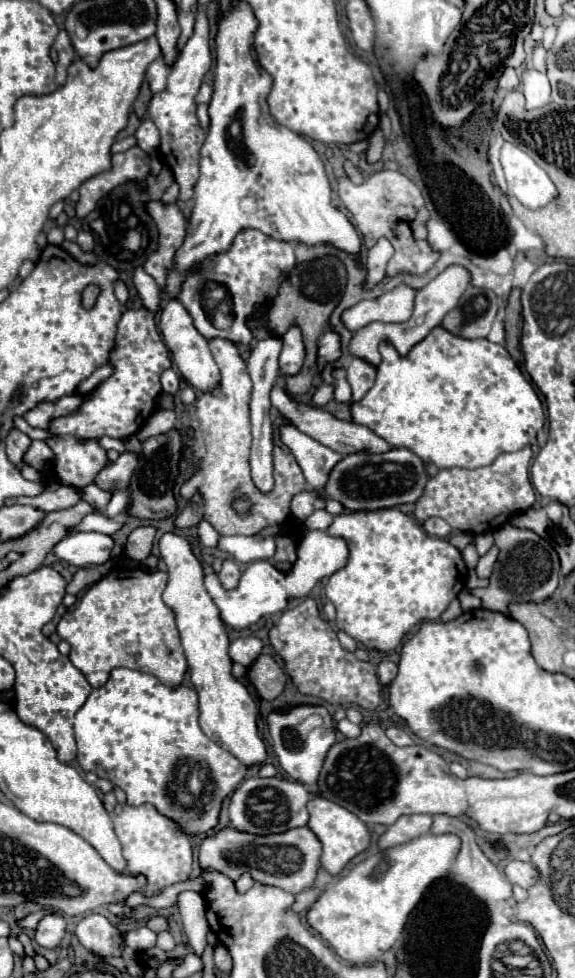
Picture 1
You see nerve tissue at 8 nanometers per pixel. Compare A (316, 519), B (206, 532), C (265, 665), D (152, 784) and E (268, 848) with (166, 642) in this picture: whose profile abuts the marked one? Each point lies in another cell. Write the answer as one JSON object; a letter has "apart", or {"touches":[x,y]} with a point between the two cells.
{"A":"apart","B":"apart","C":"apart","D":{"touches":[138,671]},"E":"apart"}

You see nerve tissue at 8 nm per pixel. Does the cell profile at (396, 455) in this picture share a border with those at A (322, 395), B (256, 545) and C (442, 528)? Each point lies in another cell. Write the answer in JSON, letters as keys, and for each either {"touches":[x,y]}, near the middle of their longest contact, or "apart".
{"A":"apart","B":"apart","C":"apart"}

